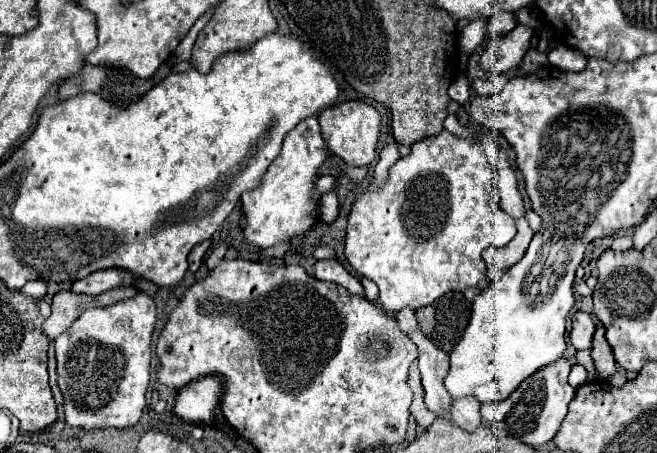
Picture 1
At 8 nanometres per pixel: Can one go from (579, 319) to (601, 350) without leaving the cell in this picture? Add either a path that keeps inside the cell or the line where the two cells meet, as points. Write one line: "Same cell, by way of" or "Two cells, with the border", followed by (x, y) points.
Two cells, with the border (590, 349), (592, 347), (592, 340), (595, 332), (596, 318)

